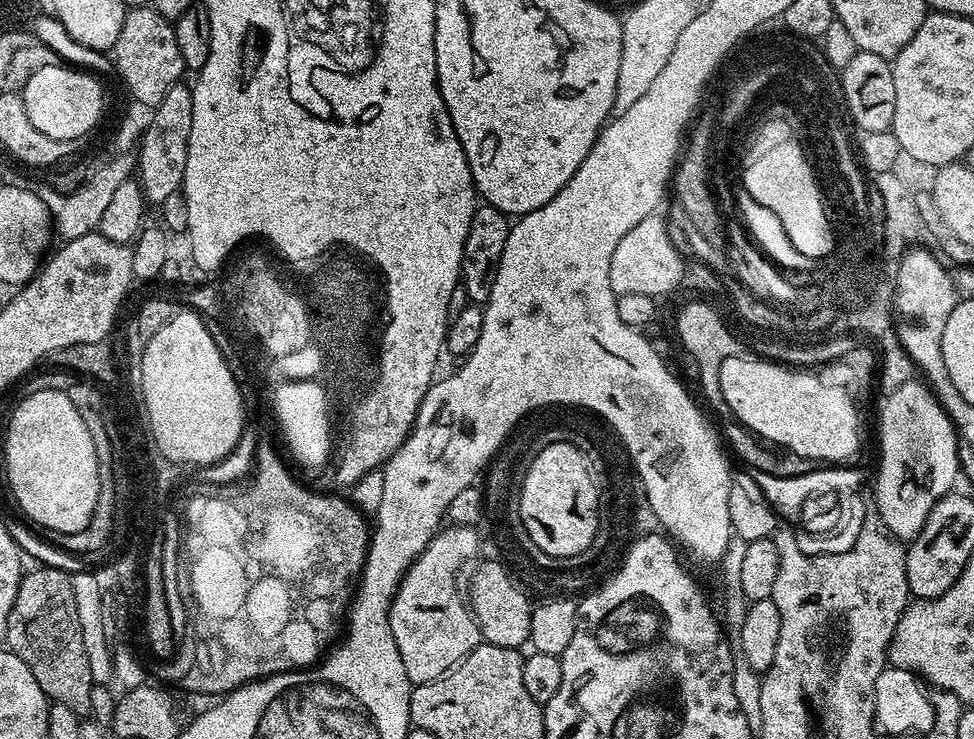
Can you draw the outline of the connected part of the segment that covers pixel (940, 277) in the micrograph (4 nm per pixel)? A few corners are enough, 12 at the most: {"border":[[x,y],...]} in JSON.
{"border":[[924,246],[900,256],[894,331],[909,361],[936,356],[958,303]]}

